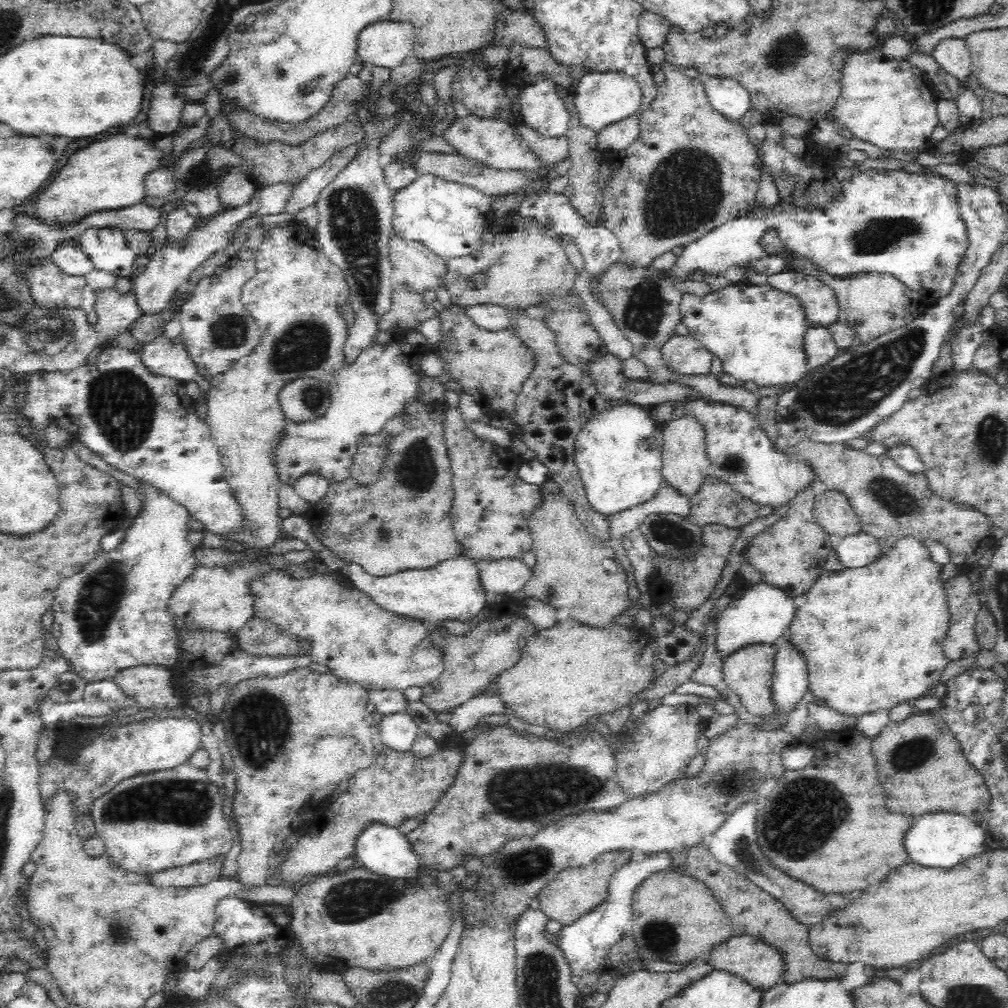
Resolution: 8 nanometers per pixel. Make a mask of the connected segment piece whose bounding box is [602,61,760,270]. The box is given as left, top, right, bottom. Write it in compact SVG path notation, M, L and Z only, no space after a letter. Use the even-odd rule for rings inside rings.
M664 62L661 65L661 70L665 74L663 83L660 84L658 96L652 104L640 114L638 119L638 127L640 133L638 136L624 149L620 154L616 154L614 164L618 166L618 176L614 176L614 184L605 186L603 191L603 218L604 226L610 229L619 242L620 254L616 259L615 264L626 270L638 270L638 268L649 268L652 262L660 256L664 256L666 252L670 252L674 246L686 246L693 240L702 238L708 231L713 228L726 224L731 220L748 216L754 208L754 201L759 183L760 170L757 168L758 152L754 149L754 145L748 139L747 129L743 127L741 122L732 122L722 116L721 112L712 108L708 93L704 86L705 76L687 76L684 70Z

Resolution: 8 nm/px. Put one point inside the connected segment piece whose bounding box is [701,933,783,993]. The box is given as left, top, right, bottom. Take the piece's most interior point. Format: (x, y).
(758, 964)

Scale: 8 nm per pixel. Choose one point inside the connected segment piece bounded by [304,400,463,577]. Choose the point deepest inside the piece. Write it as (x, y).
(402, 521)

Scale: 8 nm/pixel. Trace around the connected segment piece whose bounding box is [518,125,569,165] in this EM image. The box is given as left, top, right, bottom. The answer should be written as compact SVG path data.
M528 125L518 128L518 130L522 133L522 137L528 141L528 145L532 146L534 152L546 161L546 164L560 161L566 163L569 144L565 134L559 137L546 136Z

